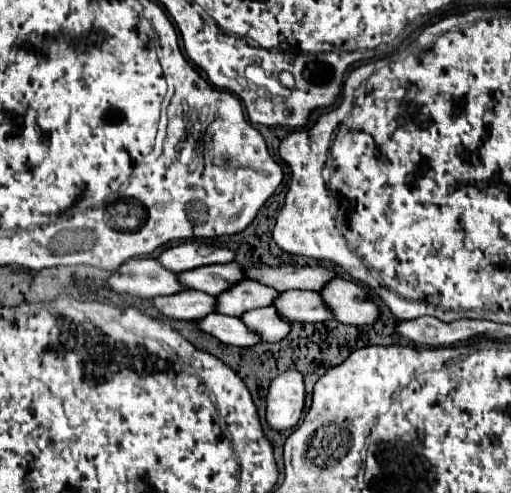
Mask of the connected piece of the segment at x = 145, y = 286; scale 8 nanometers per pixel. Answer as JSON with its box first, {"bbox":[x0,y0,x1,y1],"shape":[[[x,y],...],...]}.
{"bbox":[108,259,186,299],"shape":[[[130,259],[112,273],[108,283],[116,293],[150,299],[160,295],[176,295],[186,289],[178,283],[176,273],[162,267],[162,263],[158,263],[156,259]]]}

